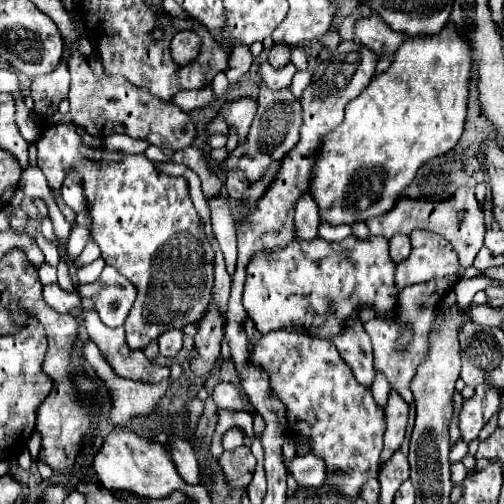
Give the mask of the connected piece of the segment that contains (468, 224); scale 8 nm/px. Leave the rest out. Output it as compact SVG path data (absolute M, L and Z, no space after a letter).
M459 189L451 199L447 201L439 201L439 203L429 203L429 201L419 201L419 199L409 199L409 197L401 197L397 201L397 205L379 217L367 219L365 221L369 231L373 235L383 235L383 237L391 237L395 233L405 233L409 235L411 229L425 229L425 231L433 231L437 235L443 235L443 239L447 239L449 243L453 243L461 267L471 267L473 259L477 255L477 251L483 247L483 235L485 235L485 223L483 223L483 211L479 207L479 203L475 201L473 189Z

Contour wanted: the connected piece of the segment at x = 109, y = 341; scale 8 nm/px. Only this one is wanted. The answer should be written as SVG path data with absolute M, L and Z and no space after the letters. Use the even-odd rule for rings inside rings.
M83 311L83 323L93 343L99 347L99 351L119 377L145 383L159 383L171 375L169 367L149 361L143 351L129 349L125 341L125 331L103 325L95 311Z

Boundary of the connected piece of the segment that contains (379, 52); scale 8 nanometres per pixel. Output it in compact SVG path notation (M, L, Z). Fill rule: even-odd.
M371 15L355 25L355 41L363 43L377 57L393 57L405 35L395 33L379 15Z

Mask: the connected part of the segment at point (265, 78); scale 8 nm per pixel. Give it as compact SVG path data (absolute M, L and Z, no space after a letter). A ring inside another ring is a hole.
M267 61L261 63L259 69L257 69L261 81L263 81L267 87L271 87L271 89L289 87L289 85L291 85L291 79L293 79L293 75L295 75L295 71L297 71L297 69L295 69L293 63L281 67L281 69L273 69Z

